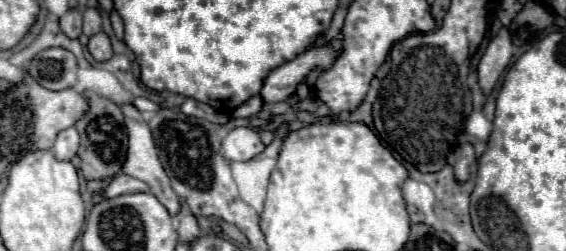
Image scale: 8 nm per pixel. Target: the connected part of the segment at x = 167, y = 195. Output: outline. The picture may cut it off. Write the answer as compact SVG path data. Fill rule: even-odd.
M125 102L125 104L119 104L121 106L121 112L125 116L125 126L127 126L127 134L129 134L129 150L127 150L127 160L123 164L123 172L129 174L129 176L135 176L139 180L145 180L151 188L151 192L159 198L159 202L171 212L175 214L179 210L179 204L177 204L177 196L173 194L171 186L169 186L169 178L157 158L157 148L155 148L155 142L153 142L153 136L151 136L151 130L149 130L149 124L143 120L143 114L131 104L131 102Z

